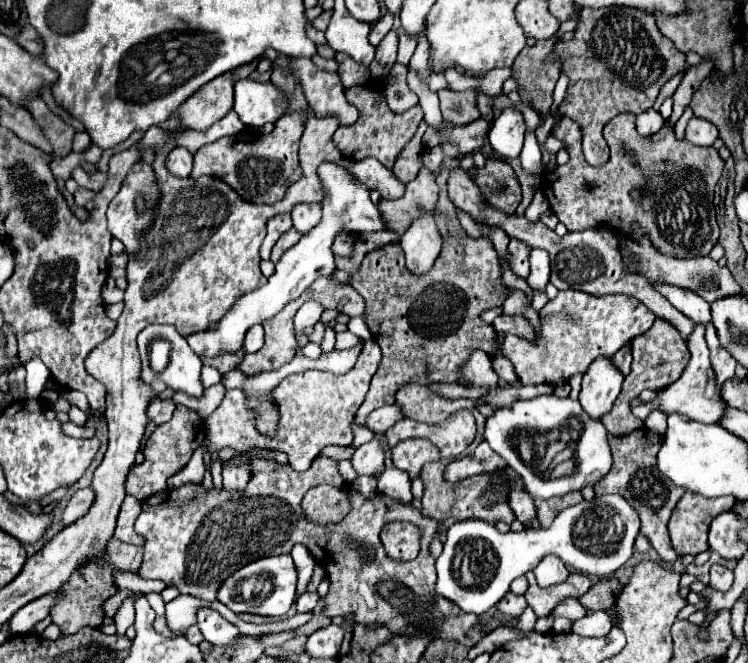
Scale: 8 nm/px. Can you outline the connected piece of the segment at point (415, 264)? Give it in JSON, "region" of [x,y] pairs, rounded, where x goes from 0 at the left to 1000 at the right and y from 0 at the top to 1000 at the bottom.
{"region":[[[567,318],[561,327],[556,327],[535,354],[535,370],[543,385],[543,403],[556,415],[570,412],[583,394],[591,373],[591,354],[583,342],[580,324],[575,318]]]}

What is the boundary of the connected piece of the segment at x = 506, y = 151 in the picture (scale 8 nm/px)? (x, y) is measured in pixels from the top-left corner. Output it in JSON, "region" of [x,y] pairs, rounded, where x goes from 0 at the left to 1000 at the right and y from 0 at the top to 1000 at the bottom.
{"region":[[[676,164],[663,183],[660,192],[652,201],[658,225],[676,240],[693,240],[698,216],[701,216],[701,179],[695,167]]]}

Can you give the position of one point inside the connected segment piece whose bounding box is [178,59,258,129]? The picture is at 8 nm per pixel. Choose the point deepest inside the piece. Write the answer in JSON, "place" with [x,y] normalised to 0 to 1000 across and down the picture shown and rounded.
{"place":[282,154]}

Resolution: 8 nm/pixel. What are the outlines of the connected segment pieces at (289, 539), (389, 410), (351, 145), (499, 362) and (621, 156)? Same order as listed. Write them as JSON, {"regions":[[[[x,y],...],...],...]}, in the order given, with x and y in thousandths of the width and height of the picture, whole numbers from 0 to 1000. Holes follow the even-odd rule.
{"regions":[[[[422,689],[420,701],[409,710],[393,710],[388,701],[374,701],[369,695],[342,695],[337,701],[337,722],[332,735],[326,741],[313,744],[299,738],[294,744],[289,741],[275,744],[270,732],[257,732],[241,735],[238,741],[219,741],[214,747],[203,747],[190,759],[190,774],[182,783],[182,804],[187,804],[195,813],[193,843],[184,858],[184,867],[193,873],[214,873],[225,885],[235,885],[241,894],[254,894],[273,906],[289,906],[294,882],[321,855],[358,837],[388,834],[393,819],[404,819],[414,828],[422,849],[433,855],[441,872],[439,897],[429,902],[436,910],[430,919],[436,931],[471,925],[476,940],[519,946],[527,958],[553,958],[553,961],[578,958],[580,964],[607,964],[607,967],[620,967],[626,961],[626,952],[642,949],[644,940],[639,928],[615,922],[610,910],[583,894],[583,858],[580,843],[575,840],[572,831],[572,819],[583,801],[586,786],[564,780],[561,771],[553,768],[551,762],[535,762],[505,744],[500,756],[492,756],[484,747],[473,747],[468,756],[471,768],[455,789],[441,795],[425,795],[420,789],[412,789],[401,768],[406,744],[414,735],[422,735],[422,729],[449,729],[449,732],[460,729],[447,692]],[[519,786],[548,786],[556,795],[561,795],[561,837],[553,846],[527,846],[519,843],[519,837],[513,834],[505,807],[511,792]]],[[[513,611],[503,620],[497,620],[489,632],[489,644],[500,653],[508,653],[508,650],[516,650],[524,638],[529,638],[529,632],[537,632],[537,620],[535,620],[535,611]]],[[[503,128],[468,131],[460,137],[460,143],[463,143],[463,152],[471,155],[481,167],[481,176],[473,189],[449,195],[447,219],[468,243],[481,243],[487,237],[503,237],[513,252],[521,255],[529,243],[529,234],[537,228],[543,213],[553,204],[553,198],[564,179],[564,170],[548,170],[548,167],[543,167],[537,173],[524,170],[511,146],[511,134],[503,134]]],[[[663,502],[663,517],[666,517],[666,523],[663,523],[663,529],[658,529],[658,535],[655,535],[658,557],[660,557],[660,563],[666,566],[668,575],[690,578],[693,569],[690,569],[690,563],[687,563],[687,554],[684,554],[684,548],[671,535],[671,514],[674,514],[674,502]]],[[[829,170],[810,186],[807,210],[816,222],[816,243],[805,252],[791,252],[783,246],[775,225],[775,210],[778,210],[775,192],[765,179],[751,176],[743,195],[738,195],[738,204],[757,219],[762,240],[757,249],[746,249],[743,255],[722,264],[725,291],[733,297],[738,318],[743,321],[749,336],[759,342],[759,348],[778,348],[791,342],[797,345],[797,342],[805,342],[807,336],[821,351],[840,354],[842,342],[850,336],[864,351],[874,376],[885,379],[888,385],[896,385],[896,388],[947,385],[960,363],[960,339],[957,339],[952,297],[955,297],[957,273],[963,270],[968,255],[968,240],[960,234],[955,222],[930,222],[917,210],[906,210],[898,192],[888,192],[877,204],[858,207],[850,198],[848,183],[850,183],[848,170]],[[845,285],[856,285],[861,288],[861,294],[856,300],[848,300]]]]}

